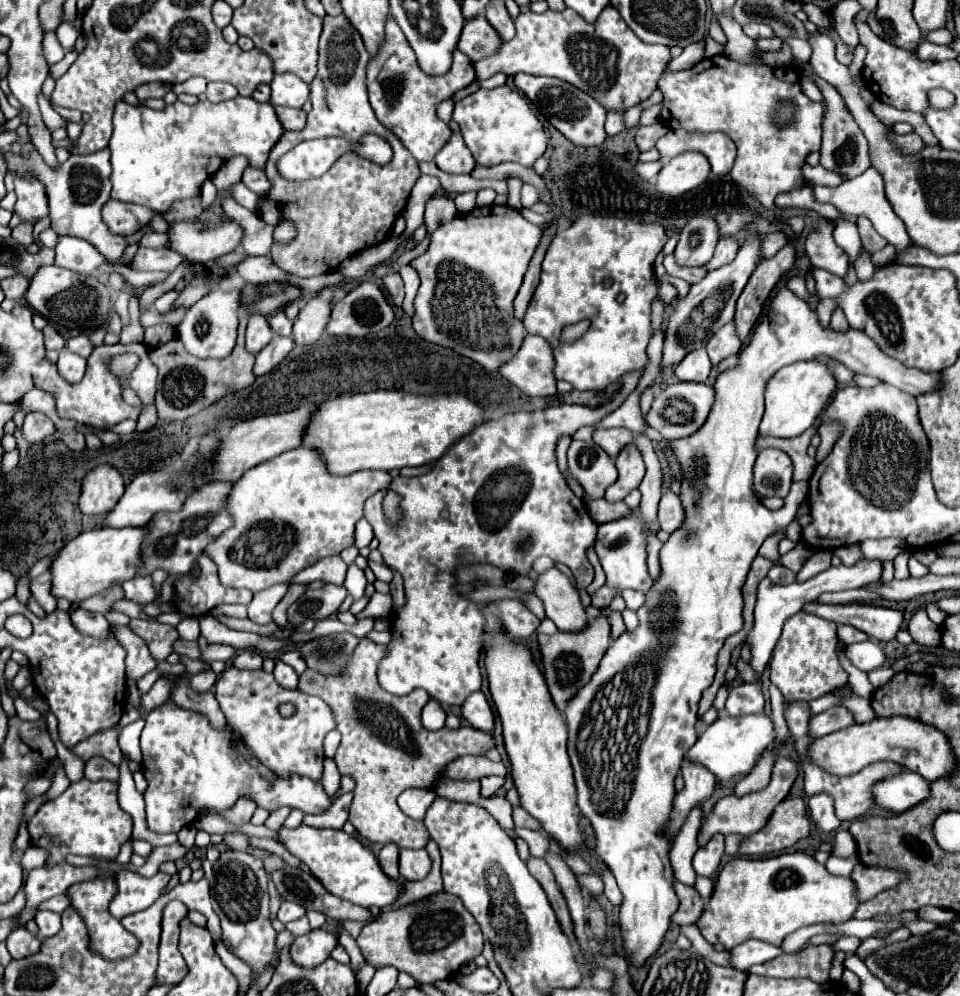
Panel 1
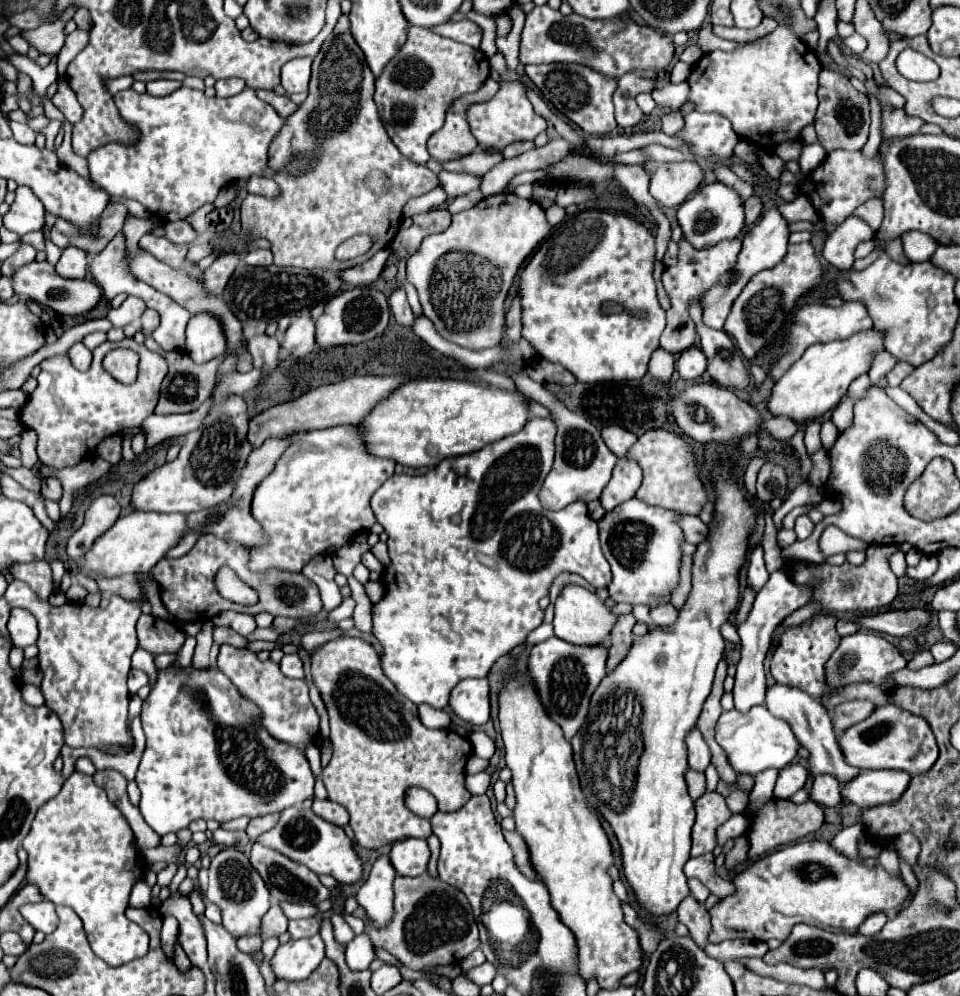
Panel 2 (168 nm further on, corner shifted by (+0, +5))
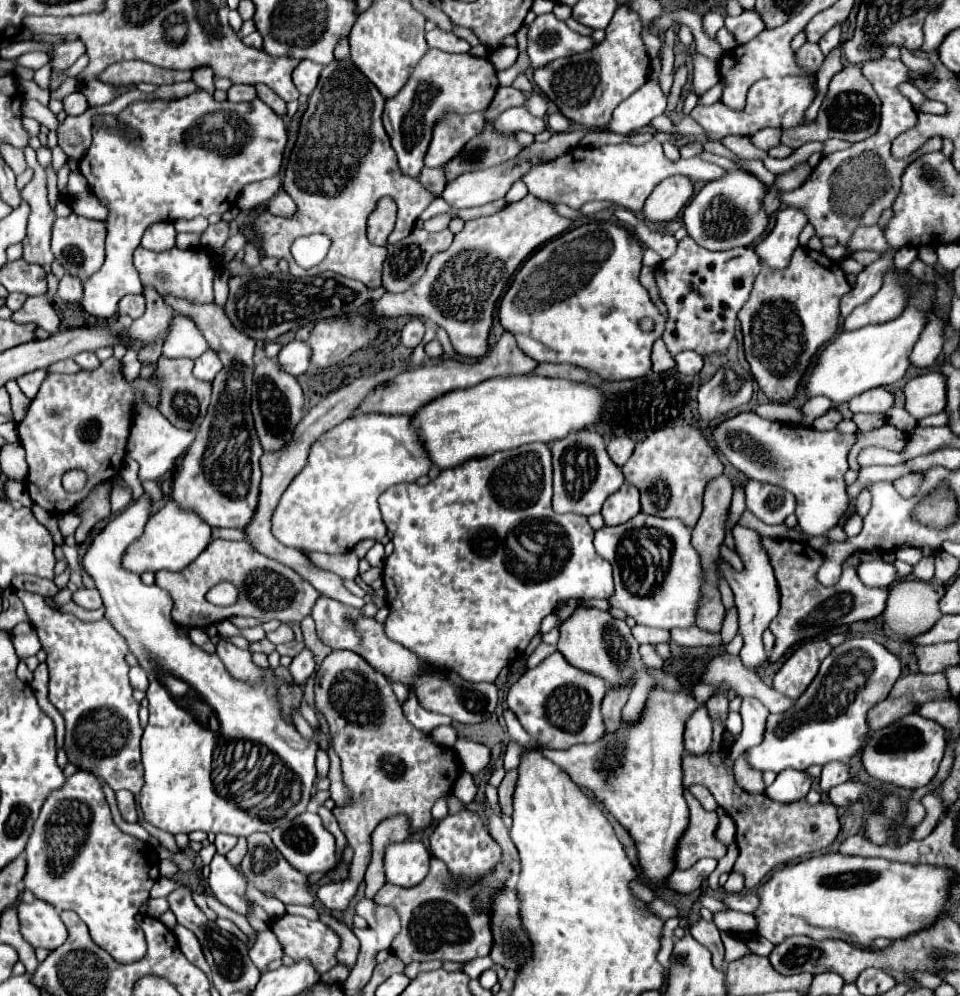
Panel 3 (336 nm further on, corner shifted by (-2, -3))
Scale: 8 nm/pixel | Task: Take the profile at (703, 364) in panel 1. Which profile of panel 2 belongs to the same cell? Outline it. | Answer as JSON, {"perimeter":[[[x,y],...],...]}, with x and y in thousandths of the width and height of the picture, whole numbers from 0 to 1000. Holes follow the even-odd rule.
{"perimeter":[[[720,347],[720,349],[716,349],[707,355],[705,371],[711,380],[722,382],[722,380],[728,380],[734,373],[734,365],[736,365],[734,355],[726,347]]]}

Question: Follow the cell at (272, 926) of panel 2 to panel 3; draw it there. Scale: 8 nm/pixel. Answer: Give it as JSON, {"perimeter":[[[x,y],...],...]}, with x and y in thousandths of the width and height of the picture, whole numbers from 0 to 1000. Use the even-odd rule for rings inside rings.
{"perimeter":[[[282,932],[268,936],[268,944],[266,944],[266,950],[259,954],[259,960],[272,976],[276,974],[276,970],[282,964],[291,964],[295,960],[295,950],[291,948],[291,944],[289,944],[286,936],[282,936]]]}

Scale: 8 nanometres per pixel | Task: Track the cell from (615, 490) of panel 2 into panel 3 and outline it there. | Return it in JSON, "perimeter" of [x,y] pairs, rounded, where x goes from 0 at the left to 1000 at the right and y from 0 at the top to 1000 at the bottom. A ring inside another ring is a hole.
{"perimeter":[[[649,486],[641,496],[636,496],[628,506],[628,520],[632,528],[649,526],[666,514],[666,492],[659,486]]]}

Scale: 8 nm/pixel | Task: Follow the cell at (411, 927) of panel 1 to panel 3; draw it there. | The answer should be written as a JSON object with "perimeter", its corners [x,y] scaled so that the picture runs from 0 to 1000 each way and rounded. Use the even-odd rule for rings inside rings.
{"perimeter":[[[449,861],[449,876],[432,892],[411,892],[411,888],[401,888],[389,904],[393,908],[414,912],[416,920],[420,920],[420,936],[416,936],[416,940],[407,948],[409,958],[422,970],[426,970],[428,966],[445,964],[484,968],[497,960],[507,960],[514,948],[509,934],[511,896],[528,882],[530,873],[526,869],[520,869],[511,880],[507,880],[507,888],[497,888],[491,892],[474,890],[466,878],[464,867],[455,861]]]}

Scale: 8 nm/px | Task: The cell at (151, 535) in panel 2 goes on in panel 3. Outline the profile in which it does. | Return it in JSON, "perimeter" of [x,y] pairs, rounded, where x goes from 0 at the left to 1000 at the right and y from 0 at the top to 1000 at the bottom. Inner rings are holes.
{"perimeter":[[[174,504],[164,516],[159,516],[149,532],[149,538],[132,550],[128,558],[128,570],[141,576],[174,572],[191,572],[199,562],[203,562],[214,548],[220,544],[220,528],[207,522],[199,512],[189,512],[184,506]]]}

